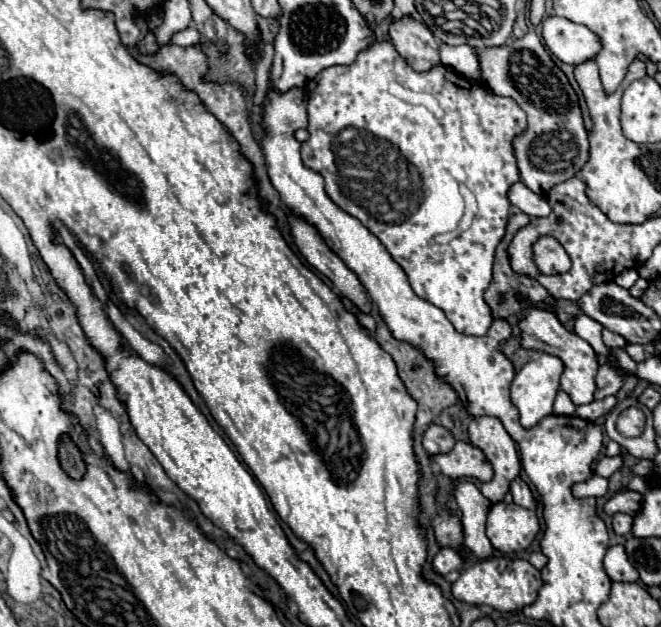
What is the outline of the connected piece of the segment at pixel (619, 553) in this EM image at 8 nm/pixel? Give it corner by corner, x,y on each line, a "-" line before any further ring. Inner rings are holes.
622,544
610,546
604,556
604,572
610,576
612,582
636,582
638,572
628,562
626,550

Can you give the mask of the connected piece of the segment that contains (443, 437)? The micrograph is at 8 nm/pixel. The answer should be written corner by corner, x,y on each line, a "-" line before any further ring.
430,424
422,434
422,446
430,454
444,454
454,446
454,438
446,428
438,424

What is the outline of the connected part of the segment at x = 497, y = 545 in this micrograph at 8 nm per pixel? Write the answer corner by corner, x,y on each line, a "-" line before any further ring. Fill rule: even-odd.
496,502
490,506
486,536
495,550
510,554
526,550
540,532
538,516
518,504

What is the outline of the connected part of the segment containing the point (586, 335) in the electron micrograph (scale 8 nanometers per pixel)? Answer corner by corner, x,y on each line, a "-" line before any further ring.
578,314
574,332
576,332
580,338
584,338
584,340
594,348
594,352
596,352
598,356
606,356
606,358
614,360
614,356
610,354
610,348
606,348
604,340
602,340
602,326
600,326
596,320
588,318
586,314

